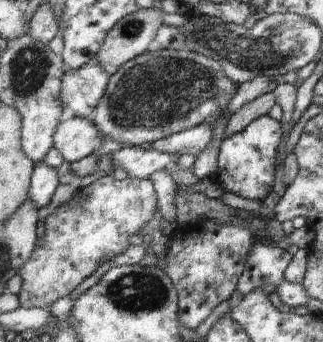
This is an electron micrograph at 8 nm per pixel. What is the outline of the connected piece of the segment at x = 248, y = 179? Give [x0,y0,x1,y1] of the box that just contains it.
[212,115,281,201]

